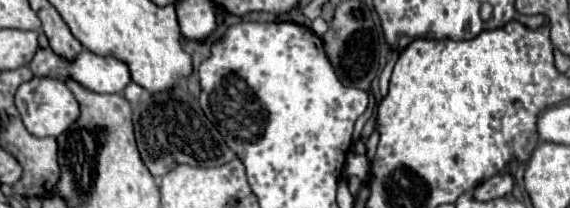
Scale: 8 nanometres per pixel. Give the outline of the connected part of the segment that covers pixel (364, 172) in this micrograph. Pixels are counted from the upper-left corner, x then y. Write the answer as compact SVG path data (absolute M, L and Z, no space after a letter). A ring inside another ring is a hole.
M348 155L346 159L346 175L358 175L362 181L368 179L368 171L370 171L370 163L366 157L358 157L358 155Z

